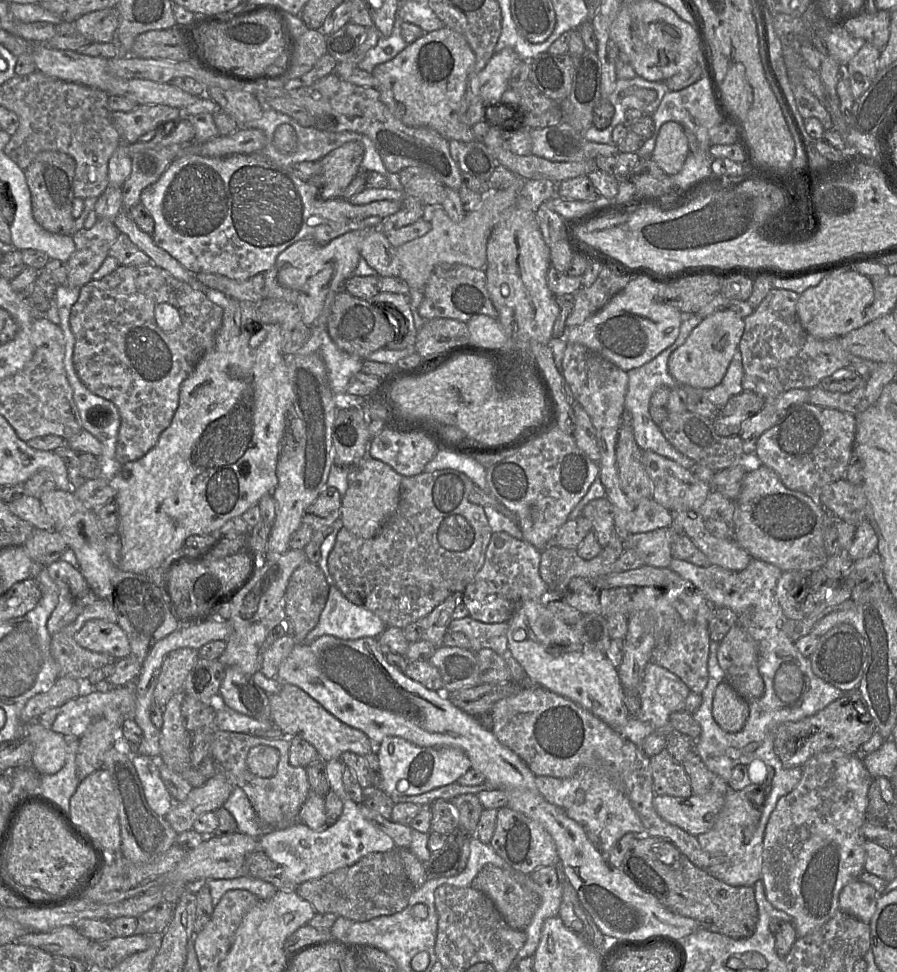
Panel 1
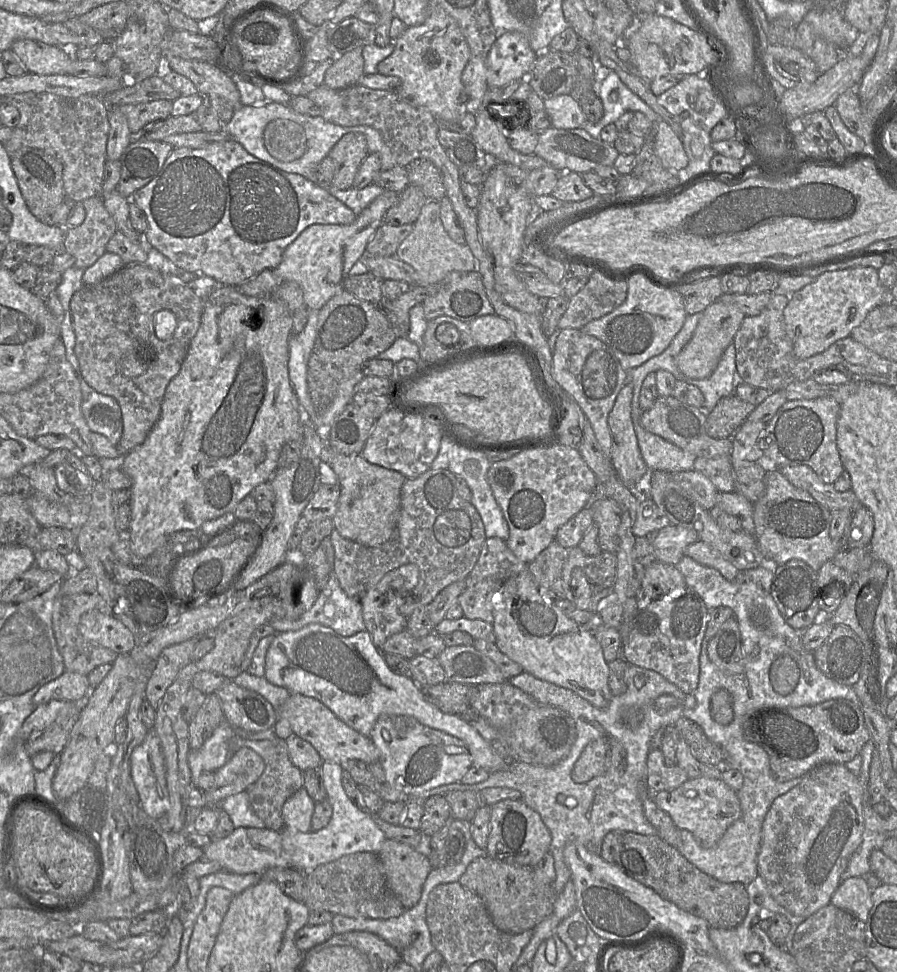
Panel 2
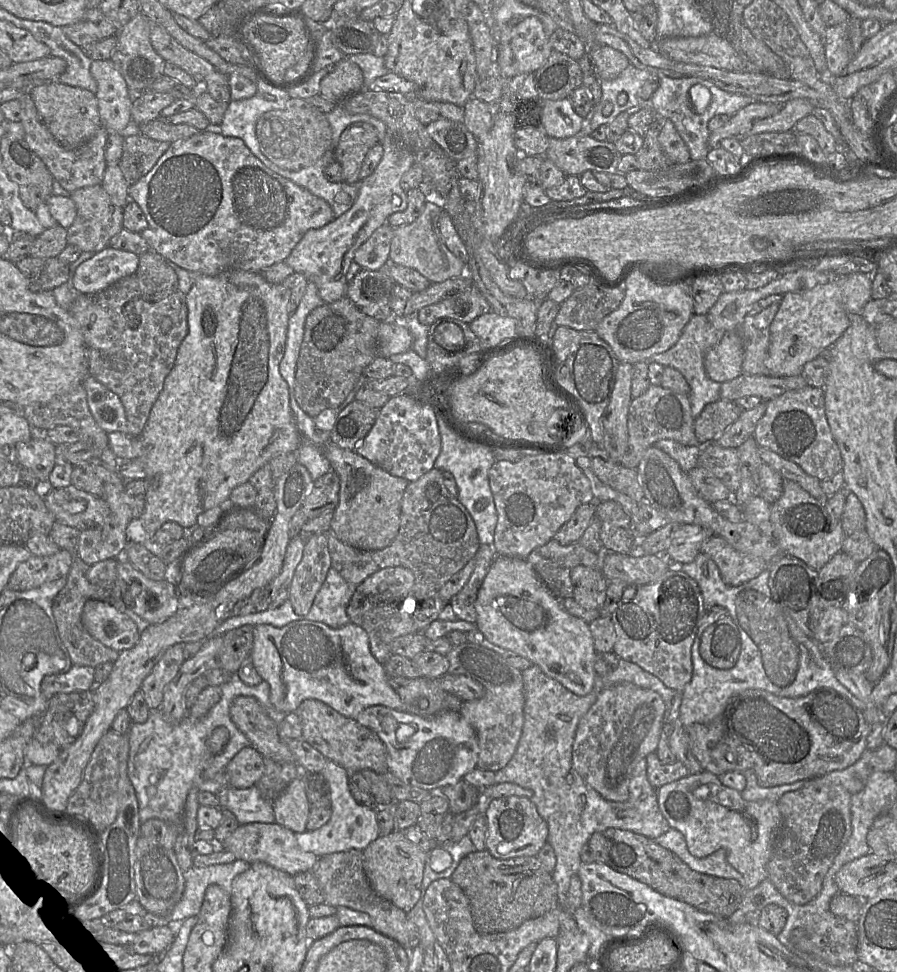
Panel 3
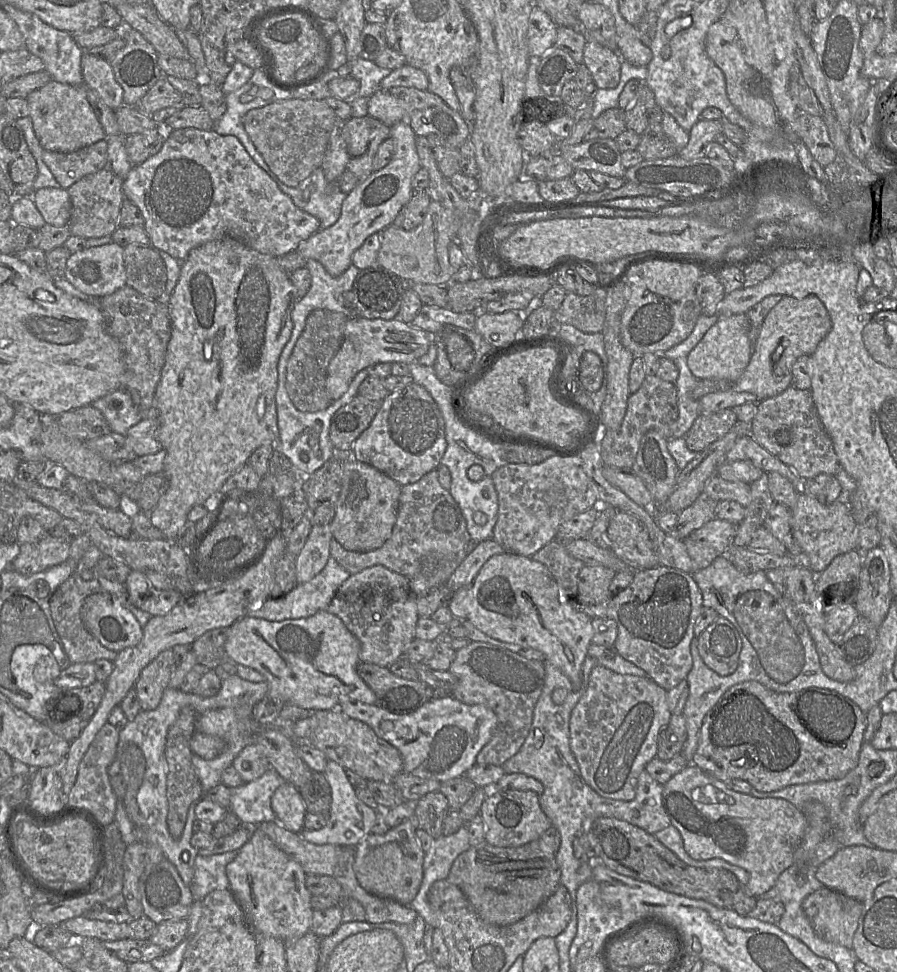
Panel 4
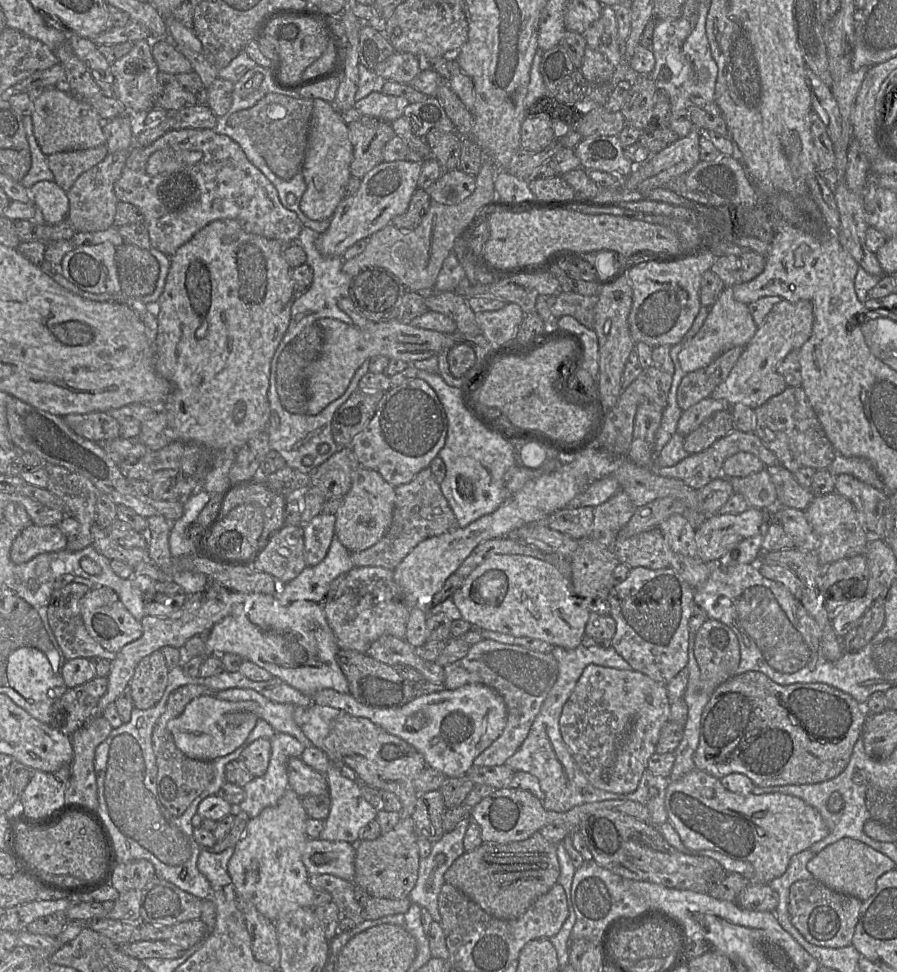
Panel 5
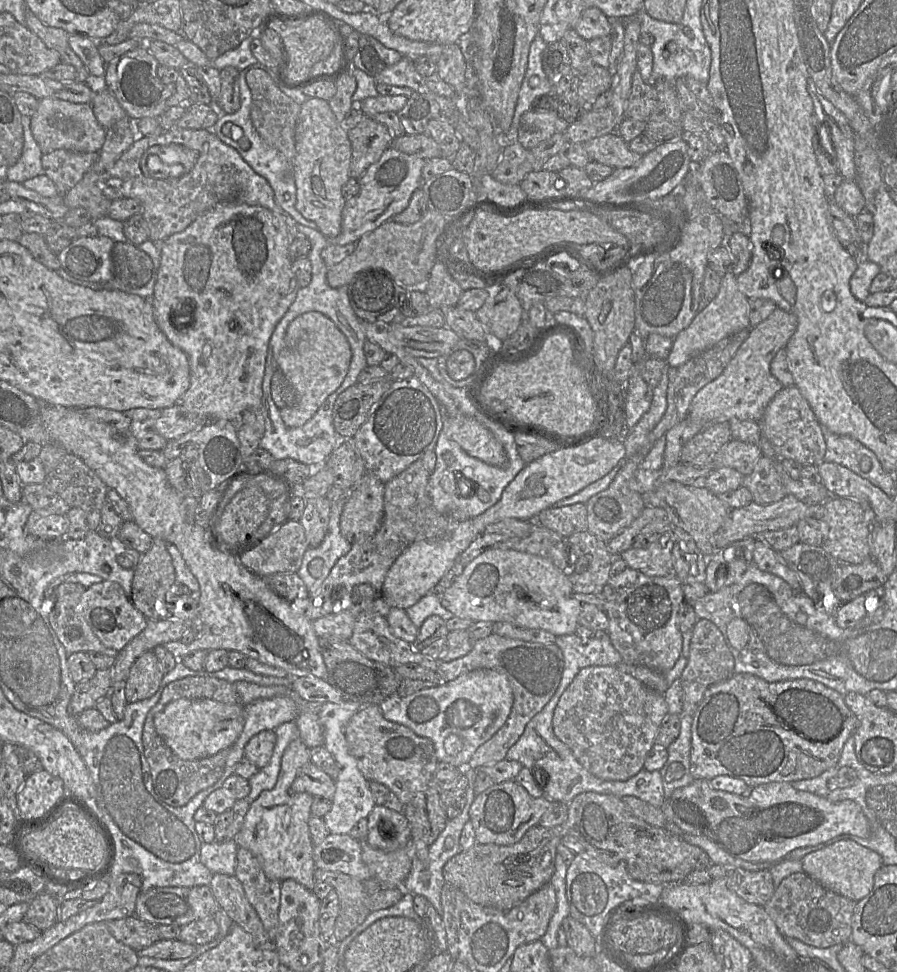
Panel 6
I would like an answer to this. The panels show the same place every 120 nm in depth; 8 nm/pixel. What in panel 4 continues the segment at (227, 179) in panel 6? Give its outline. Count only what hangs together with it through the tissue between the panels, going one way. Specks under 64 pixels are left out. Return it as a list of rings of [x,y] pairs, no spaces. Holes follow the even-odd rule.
[[[172,129],[158,153],[132,166],[123,180],[122,192],[142,213],[151,246],[179,261],[184,261],[193,249],[223,237],[234,238],[260,253],[280,257],[295,251],[302,241],[321,230],[318,218],[297,207],[254,162],[237,137],[219,135],[213,129]]]

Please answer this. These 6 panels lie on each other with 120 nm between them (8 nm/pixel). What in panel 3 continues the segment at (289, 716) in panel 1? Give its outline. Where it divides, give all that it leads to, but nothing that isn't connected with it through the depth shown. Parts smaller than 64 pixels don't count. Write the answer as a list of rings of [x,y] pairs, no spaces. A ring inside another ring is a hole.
[[[314,699],[303,701],[295,713],[302,727],[302,739],[318,750],[327,760],[349,772],[372,770],[379,775],[388,772],[387,748],[372,730]]]

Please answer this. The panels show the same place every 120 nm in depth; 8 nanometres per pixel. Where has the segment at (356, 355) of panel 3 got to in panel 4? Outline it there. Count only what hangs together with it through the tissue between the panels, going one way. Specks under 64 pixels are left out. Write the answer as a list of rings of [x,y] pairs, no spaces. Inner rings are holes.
[[[316,309],[308,315],[305,327],[289,357],[286,373],[287,393],[299,411],[318,412],[334,402],[326,389],[327,369],[343,342],[348,319],[343,313],[327,309]]]

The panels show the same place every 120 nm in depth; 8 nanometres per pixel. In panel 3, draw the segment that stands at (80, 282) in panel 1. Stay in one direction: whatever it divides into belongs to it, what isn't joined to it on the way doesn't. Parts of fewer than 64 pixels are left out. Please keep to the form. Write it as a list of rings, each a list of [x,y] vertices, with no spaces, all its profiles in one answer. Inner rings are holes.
[[[101,184],[83,187],[70,192],[76,206],[76,217],[67,229],[67,244],[78,247],[82,252],[97,253],[109,246],[110,239],[122,228],[123,208],[115,205]]]

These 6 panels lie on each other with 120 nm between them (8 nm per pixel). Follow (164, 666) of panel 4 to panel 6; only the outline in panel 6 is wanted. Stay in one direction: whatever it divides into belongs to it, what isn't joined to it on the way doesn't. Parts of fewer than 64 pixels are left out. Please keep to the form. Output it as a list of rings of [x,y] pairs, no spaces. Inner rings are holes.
[[[153,651],[140,655],[130,668],[125,681],[125,698],[128,703],[153,696],[159,689],[164,673]]]

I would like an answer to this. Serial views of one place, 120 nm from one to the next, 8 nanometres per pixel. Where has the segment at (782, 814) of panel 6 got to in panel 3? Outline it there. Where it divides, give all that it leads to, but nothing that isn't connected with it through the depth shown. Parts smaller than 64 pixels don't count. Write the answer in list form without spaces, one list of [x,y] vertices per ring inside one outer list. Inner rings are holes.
[[[704,770],[657,788],[657,800],[670,827],[684,835],[691,855],[705,858],[724,849],[728,863],[743,875],[745,891],[768,878],[767,864],[781,826],[777,801],[745,800],[739,791],[723,785],[718,776]]]

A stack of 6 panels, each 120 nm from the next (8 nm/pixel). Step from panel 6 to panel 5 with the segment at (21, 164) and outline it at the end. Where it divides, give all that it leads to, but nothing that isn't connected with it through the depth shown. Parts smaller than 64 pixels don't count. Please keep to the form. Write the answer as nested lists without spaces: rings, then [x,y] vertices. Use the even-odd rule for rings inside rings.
[[[24,116],[23,125],[31,153],[31,167],[20,183],[26,189],[30,189],[39,181],[54,181],[54,176],[48,167],[47,156],[41,151],[33,134],[32,117]]]

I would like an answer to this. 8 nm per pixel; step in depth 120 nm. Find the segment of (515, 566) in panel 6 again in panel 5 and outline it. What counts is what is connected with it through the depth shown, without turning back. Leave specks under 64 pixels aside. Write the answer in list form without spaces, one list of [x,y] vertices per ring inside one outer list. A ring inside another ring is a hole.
[[[496,554],[488,557],[465,578],[451,599],[461,613],[461,619],[469,622],[473,628],[539,639],[565,649],[574,649],[581,644],[591,613],[582,606],[582,599],[572,592],[571,581],[554,565],[525,555]]]

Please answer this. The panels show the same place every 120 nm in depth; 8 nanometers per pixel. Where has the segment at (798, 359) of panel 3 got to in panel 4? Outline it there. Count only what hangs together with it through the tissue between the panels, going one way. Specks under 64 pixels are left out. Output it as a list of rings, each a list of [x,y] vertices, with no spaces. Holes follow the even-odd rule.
[[[814,294],[798,299],[783,296],[762,323],[748,366],[732,384],[737,392],[751,392],[761,400],[777,396],[792,385],[792,367],[802,355],[812,355],[832,328],[829,312]]]

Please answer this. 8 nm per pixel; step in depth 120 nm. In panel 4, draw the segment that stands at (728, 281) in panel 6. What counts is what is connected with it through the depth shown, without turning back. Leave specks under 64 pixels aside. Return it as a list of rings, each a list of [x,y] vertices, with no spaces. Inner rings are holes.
[[[746,314],[719,315],[718,321],[691,350],[687,364],[698,379],[726,379],[736,382],[752,356],[751,322]]]

